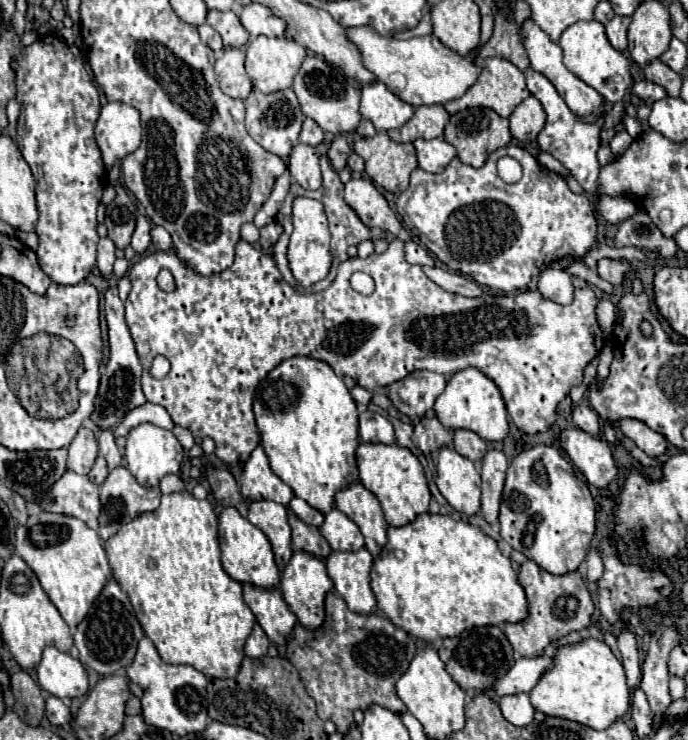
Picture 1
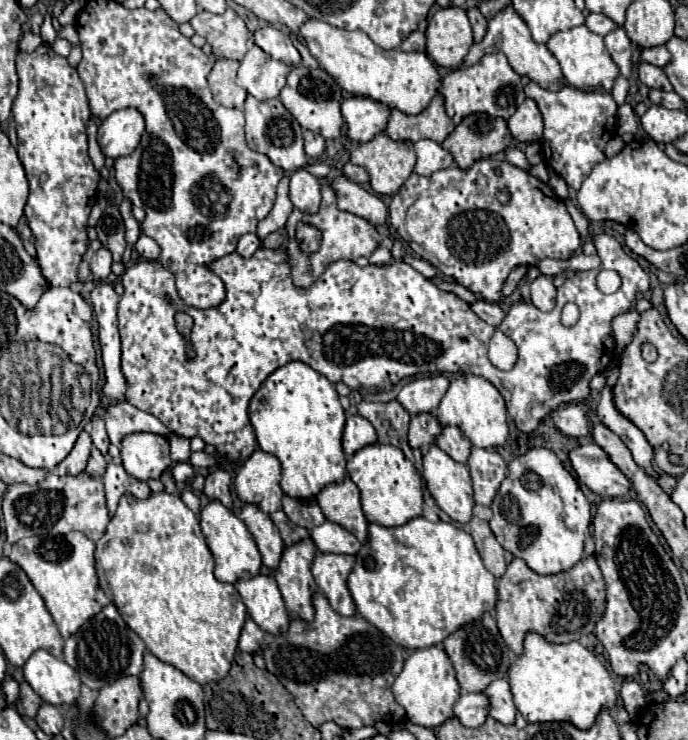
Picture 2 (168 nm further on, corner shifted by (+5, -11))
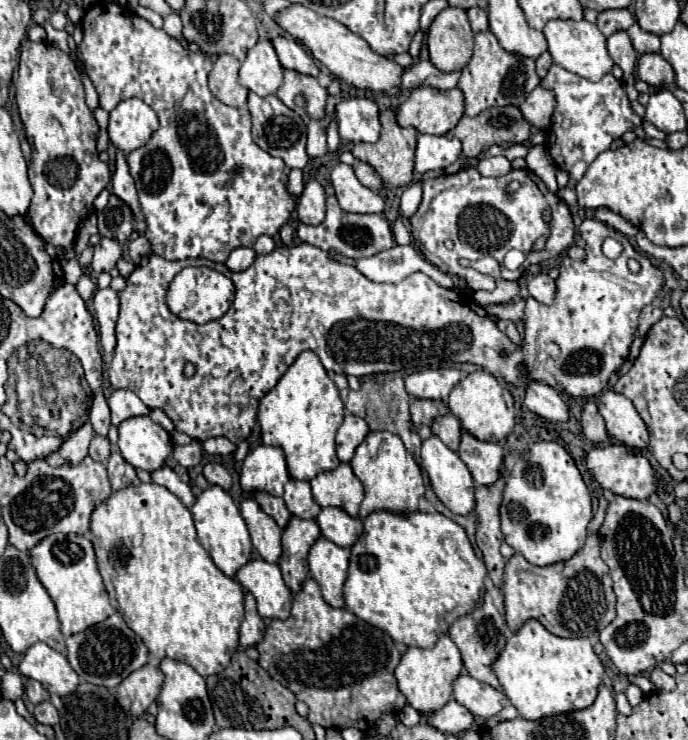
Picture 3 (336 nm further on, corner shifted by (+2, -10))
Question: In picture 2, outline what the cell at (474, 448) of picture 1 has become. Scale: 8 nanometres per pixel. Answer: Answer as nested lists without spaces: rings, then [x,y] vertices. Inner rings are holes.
[[[444,426],[444,430],[440,432],[440,436],[436,438],[436,444],[450,456],[454,458],[456,462],[466,462],[468,456],[470,456],[470,440],[462,434],[460,428],[456,426]]]

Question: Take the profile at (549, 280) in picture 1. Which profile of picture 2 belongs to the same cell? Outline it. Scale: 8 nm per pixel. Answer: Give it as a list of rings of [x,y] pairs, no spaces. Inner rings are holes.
[[[540,274],[536,280],[532,280],[530,288],[532,288],[532,304],[544,312],[550,312],[556,304],[556,288],[552,284],[552,276]]]

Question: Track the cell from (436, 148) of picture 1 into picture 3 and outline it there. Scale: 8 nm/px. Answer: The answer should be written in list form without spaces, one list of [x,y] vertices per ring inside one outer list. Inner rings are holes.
[[[417,135],[417,157],[415,171],[427,173],[435,169],[445,169],[459,159],[461,143],[459,139],[447,139],[437,135]]]

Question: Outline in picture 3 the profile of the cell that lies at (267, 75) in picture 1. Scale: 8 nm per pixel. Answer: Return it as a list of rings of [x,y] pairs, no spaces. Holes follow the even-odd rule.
[[[259,41],[241,65],[239,83],[259,97],[275,93],[283,83],[283,67],[269,41]]]

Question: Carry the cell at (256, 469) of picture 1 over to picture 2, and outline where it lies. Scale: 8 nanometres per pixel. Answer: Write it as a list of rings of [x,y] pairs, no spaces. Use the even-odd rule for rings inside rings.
[[[260,448],[254,450],[252,456],[242,464],[234,486],[242,502],[256,502],[258,496],[258,506],[266,514],[282,508],[280,500],[284,492],[280,488],[280,462],[276,456]]]

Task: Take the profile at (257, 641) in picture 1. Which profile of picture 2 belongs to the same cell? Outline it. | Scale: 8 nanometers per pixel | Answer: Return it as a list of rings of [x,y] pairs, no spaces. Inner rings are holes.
[[[248,616],[246,622],[244,622],[244,628],[242,628],[242,634],[240,634],[240,642],[238,642],[238,648],[242,652],[260,652],[262,646],[266,642],[266,634],[260,630],[260,626]]]

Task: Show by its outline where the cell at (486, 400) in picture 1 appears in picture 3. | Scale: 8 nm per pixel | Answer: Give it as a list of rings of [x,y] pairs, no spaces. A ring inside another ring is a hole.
[[[481,369],[465,375],[457,383],[457,387],[453,387],[447,407],[459,419],[461,427],[481,441],[503,441],[507,435],[511,435],[515,427],[515,411],[513,411],[511,393],[503,389],[491,373],[485,373]]]

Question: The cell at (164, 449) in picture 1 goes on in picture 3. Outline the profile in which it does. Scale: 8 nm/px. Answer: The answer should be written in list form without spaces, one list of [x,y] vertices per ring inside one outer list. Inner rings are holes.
[[[131,417],[119,425],[119,449],[135,469],[153,473],[173,453],[171,435],[149,417]]]

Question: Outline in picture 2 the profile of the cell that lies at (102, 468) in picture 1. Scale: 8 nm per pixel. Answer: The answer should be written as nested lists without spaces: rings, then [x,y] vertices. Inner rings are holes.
[[[94,446],[92,448],[92,454],[90,454],[90,460],[88,460],[88,466],[86,466],[86,472],[90,472],[90,476],[98,476],[102,478],[104,476],[104,470],[106,470],[106,464],[108,460],[102,456],[102,452]]]

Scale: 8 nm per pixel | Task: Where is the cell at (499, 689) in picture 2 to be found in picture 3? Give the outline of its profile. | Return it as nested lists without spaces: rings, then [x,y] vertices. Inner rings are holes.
[[[461,673],[453,683],[453,699],[467,707],[473,715],[489,719],[503,709],[505,693],[501,689],[493,689],[487,683],[473,679],[467,673]]]

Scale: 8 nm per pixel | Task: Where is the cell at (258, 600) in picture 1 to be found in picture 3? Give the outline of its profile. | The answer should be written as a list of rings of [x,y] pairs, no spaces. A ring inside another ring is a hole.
[[[253,559],[237,571],[237,581],[257,599],[257,611],[263,619],[287,619],[291,615],[291,591],[275,563]]]

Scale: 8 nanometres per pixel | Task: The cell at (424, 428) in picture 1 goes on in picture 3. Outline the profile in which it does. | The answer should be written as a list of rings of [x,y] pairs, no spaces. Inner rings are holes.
[[[415,399],[411,405],[411,425],[413,431],[419,431],[421,425],[431,427],[433,419],[449,412],[447,405],[442,401],[429,401],[429,399]]]

